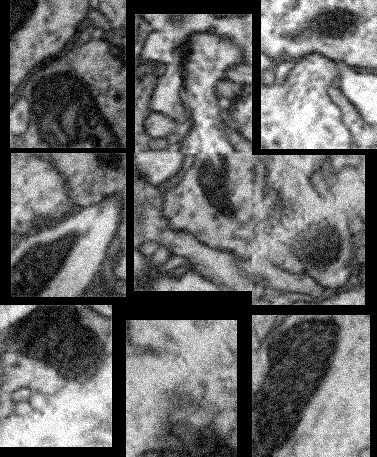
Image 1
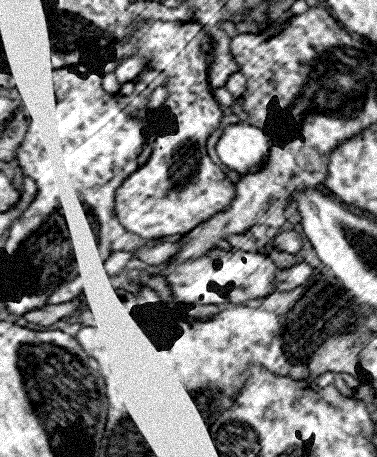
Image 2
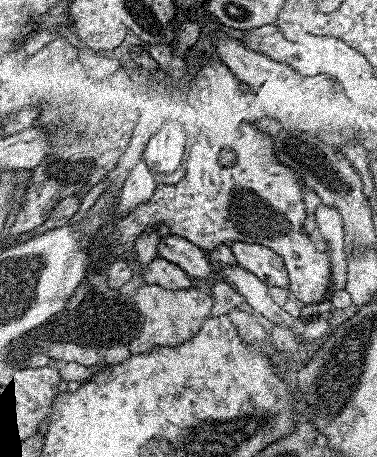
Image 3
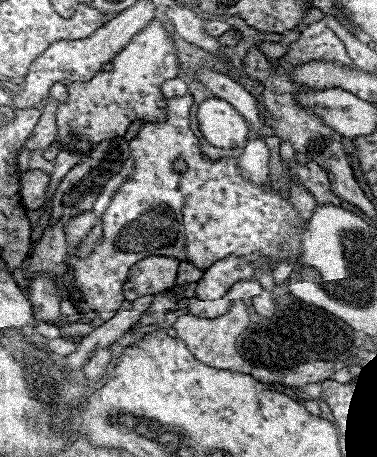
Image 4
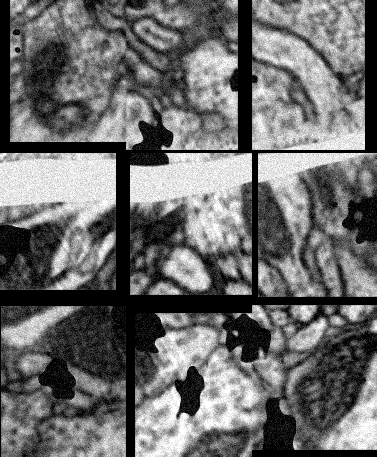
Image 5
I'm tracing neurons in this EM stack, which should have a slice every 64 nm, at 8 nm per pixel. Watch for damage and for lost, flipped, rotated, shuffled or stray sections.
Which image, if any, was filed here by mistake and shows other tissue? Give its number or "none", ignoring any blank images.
none

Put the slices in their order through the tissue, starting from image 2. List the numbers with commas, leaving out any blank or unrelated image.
2, 1, 5, 3, 4

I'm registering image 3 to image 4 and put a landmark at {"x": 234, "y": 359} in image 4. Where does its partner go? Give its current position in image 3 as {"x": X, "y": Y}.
{"x": 147, "y": 336}

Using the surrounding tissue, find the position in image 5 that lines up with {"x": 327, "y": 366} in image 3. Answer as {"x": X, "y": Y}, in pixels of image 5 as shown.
{"x": 324, "y": 375}

